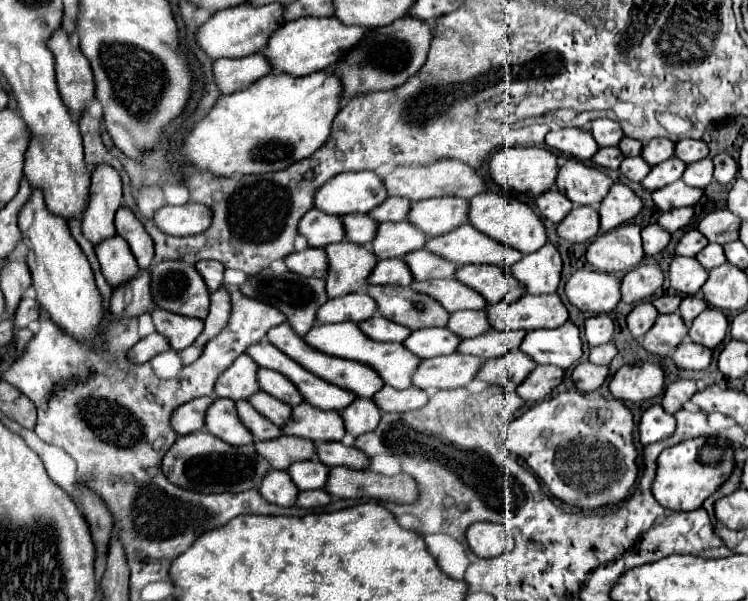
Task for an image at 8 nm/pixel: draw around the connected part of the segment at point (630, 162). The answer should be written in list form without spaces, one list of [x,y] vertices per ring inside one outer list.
[[[642,156],[626,158],[626,160],[620,164],[620,174],[626,176],[628,180],[632,180],[632,182],[640,182],[648,172],[650,172],[650,166],[644,164],[644,158],[642,158]]]

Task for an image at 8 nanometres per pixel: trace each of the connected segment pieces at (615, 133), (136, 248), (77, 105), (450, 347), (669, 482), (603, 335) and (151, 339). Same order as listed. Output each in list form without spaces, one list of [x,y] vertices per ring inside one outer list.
[[[594,120],[590,132],[598,146],[618,146],[620,138],[624,136],[616,120]]]
[[[122,206],[116,212],[116,232],[128,242],[138,266],[142,270],[150,268],[150,262],[154,258],[154,248],[152,248],[152,238],[144,230],[142,222],[126,208]]]
[[[58,30],[50,40],[48,48],[56,58],[56,78],[60,96],[70,112],[86,112],[88,102],[94,98],[94,76],[86,56],[70,44],[64,30]]]
[[[422,328],[414,330],[402,344],[424,360],[432,356],[452,354],[458,348],[460,338],[454,332],[448,332],[448,328]]]
[[[692,438],[692,440],[684,440],[668,450],[664,450],[656,464],[656,478],[652,484],[652,496],[656,498],[658,504],[662,504],[668,510],[696,510],[702,506],[702,502],[714,494],[718,490],[718,486],[722,482],[726,482],[726,478],[732,472],[732,448],[726,446],[724,454],[720,458],[720,462],[702,462],[700,460],[700,450],[702,450],[702,438]]]
[[[598,314],[592,318],[586,318],[584,322],[584,338],[590,346],[600,346],[612,340],[614,322],[606,314]]]
[[[152,332],[150,336],[142,338],[140,342],[136,342],[136,344],[128,350],[128,360],[130,360],[132,364],[144,364],[144,362],[148,362],[150,358],[154,358],[156,354],[166,352],[166,350],[170,350],[168,340],[164,340],[158,332]]]

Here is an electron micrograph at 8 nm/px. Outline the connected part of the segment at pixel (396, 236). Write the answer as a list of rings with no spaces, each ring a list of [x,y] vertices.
[[[404,220],[396,224],[378,224],[378,232],[368,248],[372,248],[378,260],[386,260],[400,258],[412,250],[424,248],[424,244],[424,232],[416,232],[416,228]]]

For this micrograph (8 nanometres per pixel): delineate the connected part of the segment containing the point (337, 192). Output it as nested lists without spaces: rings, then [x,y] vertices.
[[[342,172],[322,184],[314,196],[314,208],[324,214],[344,216],[350,212],[368,214],[388,194],[380,188],[380,176],[374,172]]]

